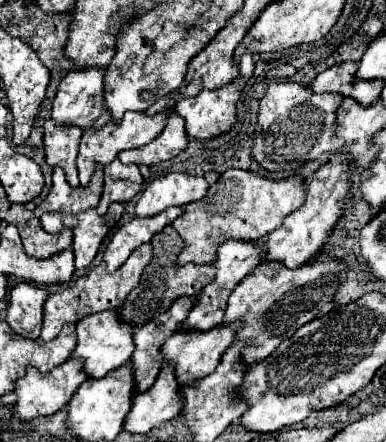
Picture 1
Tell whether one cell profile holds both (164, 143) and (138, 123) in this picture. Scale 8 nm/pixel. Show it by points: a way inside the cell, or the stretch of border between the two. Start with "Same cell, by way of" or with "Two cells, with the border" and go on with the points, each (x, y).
Two cells, with the border (117, 158), (122, 151), (137, 149), (153, 141), (166, 126), (169, 112)

